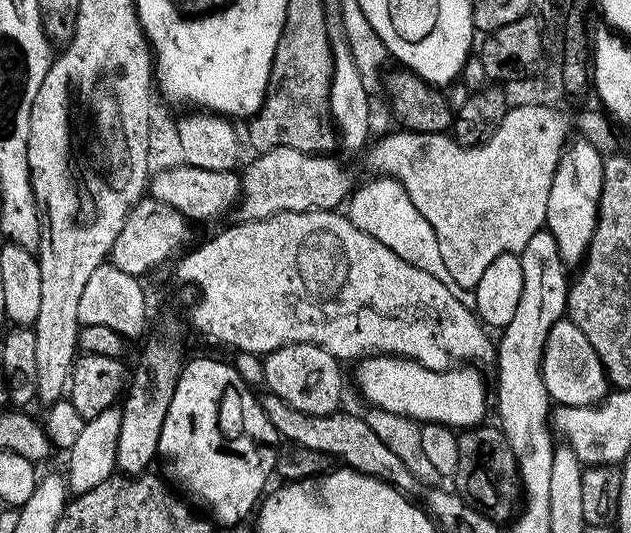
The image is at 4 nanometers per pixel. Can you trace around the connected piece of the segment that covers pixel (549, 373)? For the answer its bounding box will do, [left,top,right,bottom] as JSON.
[541,317,609,405]

